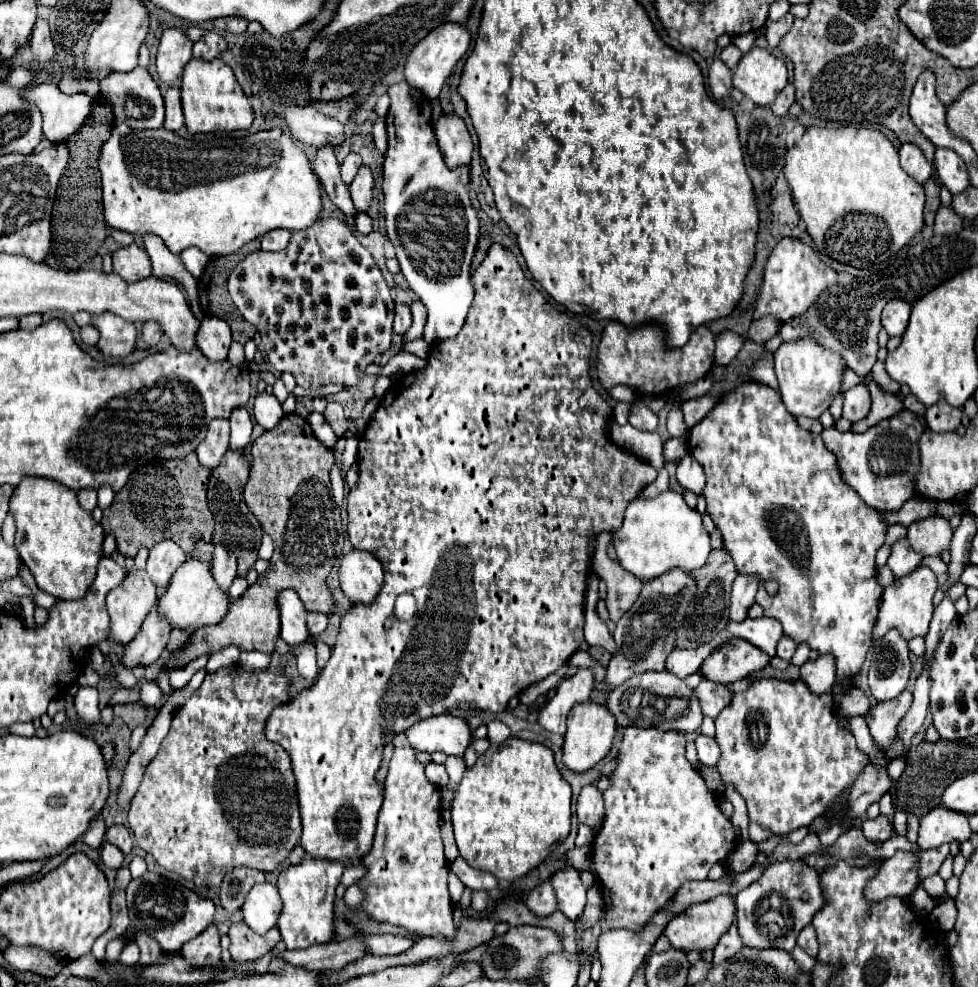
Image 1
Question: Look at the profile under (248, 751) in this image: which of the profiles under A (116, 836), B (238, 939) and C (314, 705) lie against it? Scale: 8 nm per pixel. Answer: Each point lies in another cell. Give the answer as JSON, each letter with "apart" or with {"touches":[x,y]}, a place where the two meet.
{"A":{"touches":[131,835]},"B":"apart","C":{"touches":[290,764]}}

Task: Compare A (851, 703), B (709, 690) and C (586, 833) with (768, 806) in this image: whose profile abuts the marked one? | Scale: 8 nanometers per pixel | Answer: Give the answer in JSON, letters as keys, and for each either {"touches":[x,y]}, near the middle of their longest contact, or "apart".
{"A":{"touches":[837,710]},"B":{"touches":[725,706]},"C":"apart"}

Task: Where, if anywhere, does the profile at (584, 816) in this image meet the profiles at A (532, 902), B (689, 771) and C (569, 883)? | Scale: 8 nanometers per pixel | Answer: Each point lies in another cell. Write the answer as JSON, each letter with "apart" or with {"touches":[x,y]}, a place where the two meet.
{"A":"apart","B":{"touches":[603,808]},"C":"apart"}

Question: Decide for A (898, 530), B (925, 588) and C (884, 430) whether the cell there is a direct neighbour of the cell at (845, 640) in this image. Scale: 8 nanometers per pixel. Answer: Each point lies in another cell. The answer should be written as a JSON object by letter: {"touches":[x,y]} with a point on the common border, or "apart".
{"A":{"touches":[884,534]},"B":{"touches":[877,616]},"C":{"touches":[845,480]}}

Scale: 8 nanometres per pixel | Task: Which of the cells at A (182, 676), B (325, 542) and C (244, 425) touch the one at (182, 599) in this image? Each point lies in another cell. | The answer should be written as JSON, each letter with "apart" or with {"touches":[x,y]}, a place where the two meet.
{"A":"apart","B":{"touches":[218,621]},"C":"apart"}

